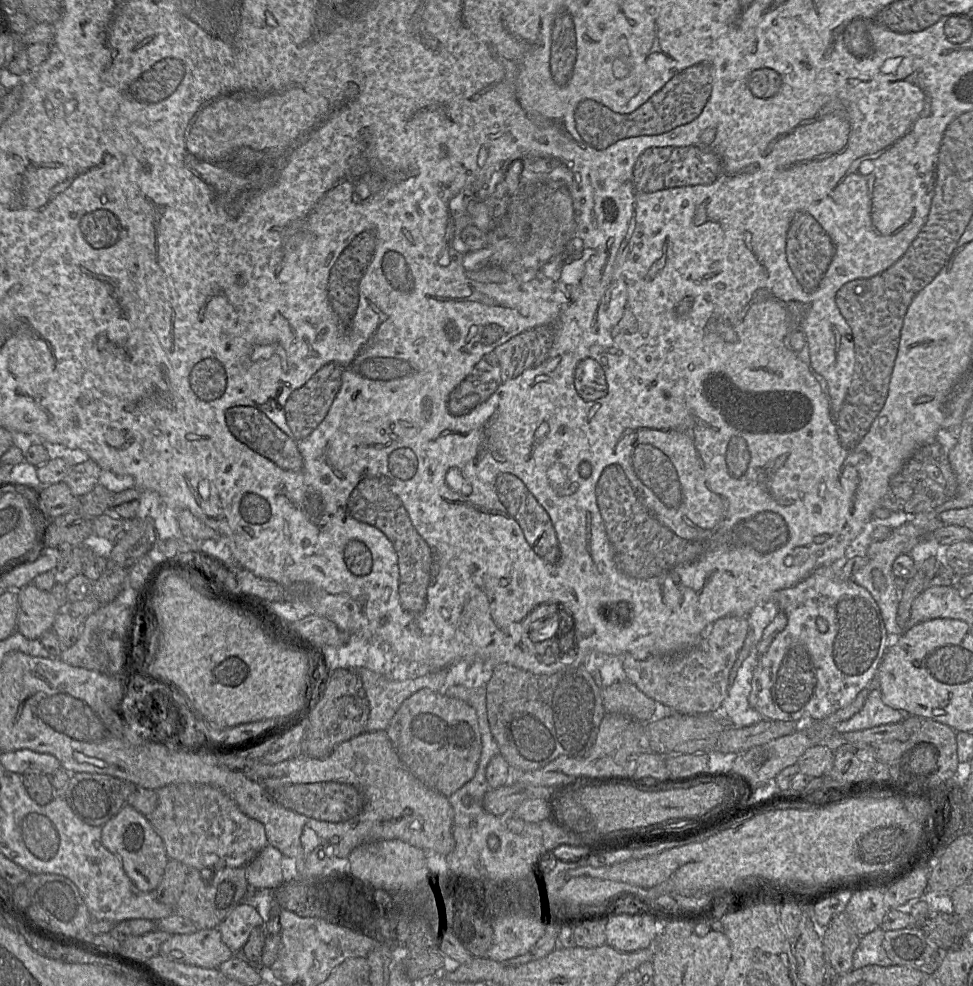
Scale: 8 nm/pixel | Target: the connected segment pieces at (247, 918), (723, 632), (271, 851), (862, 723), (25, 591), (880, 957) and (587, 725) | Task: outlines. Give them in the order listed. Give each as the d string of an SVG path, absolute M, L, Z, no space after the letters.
M240 903L218 925L222 941L234 952L247 942L251 931L264 923L257 909L247 903Z
M746 617L720 618L707 627L700 642L688 649L638 660L622 656L630 683L657 703L684 715L705 715L716 711L727 696L729 674L749 631Z
M268 844L246 866L246 877L252 889L277 889L283 884L283 854Z
M880 689L872 690L860 711L851 718L840 722L836 733L853 732L877 727L885 724L898 723L908 715L905 711L893 709L882 702Z
M29 583L17 590L18 612L16 629L27 639L38 639L52 628L61 608L51 592Z
M878 927L873 932L861 937L858 948L853 957L853 970L863 968L867 965L879 965L889 967L893 965L884 947L883 940L885 931Z
M506 663L497 664L485 685L486 709L491 734L499 754L511 769L533 771L540 769L560 756L582 758L595 743L598 729L606 711L601 689L584 664L566 667L551 675L537 675Z

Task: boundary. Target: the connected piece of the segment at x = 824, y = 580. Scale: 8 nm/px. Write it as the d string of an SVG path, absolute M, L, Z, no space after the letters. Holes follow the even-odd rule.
M830 566L820 567L795 586L778 591L774 595L773 601L777 604L779 611L787 616L787 625L774 638L767 651L759 657L758 664L753 672L749 704L763 719L771 721L820 721L825 719L850 704L857 694L876 676L877 669L888 648L889 639L879 607L865 588L858 586L851 580L839 579ZM819 617L823 618L827 623L825 633L820 633L816 627L816 619Z

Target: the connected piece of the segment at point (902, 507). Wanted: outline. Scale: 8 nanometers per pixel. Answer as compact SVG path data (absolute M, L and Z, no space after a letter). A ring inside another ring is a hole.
M935 440L919 448L890 479L888 491L880 500L880 507L891 512L903 511L908 514L928 512L950 500L956 491L957 479L949 462L949 454ZM897 485L908 485L912 489L910 499L903 500L893 494L892 488Z

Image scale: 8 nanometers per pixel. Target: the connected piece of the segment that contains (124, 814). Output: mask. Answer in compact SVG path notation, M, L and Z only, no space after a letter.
M125 804L101 828L102 844L120 859L124 871L134 885L143 892L155 890L163 877L169 858L164 842L153 828L149 818L129 804Z

